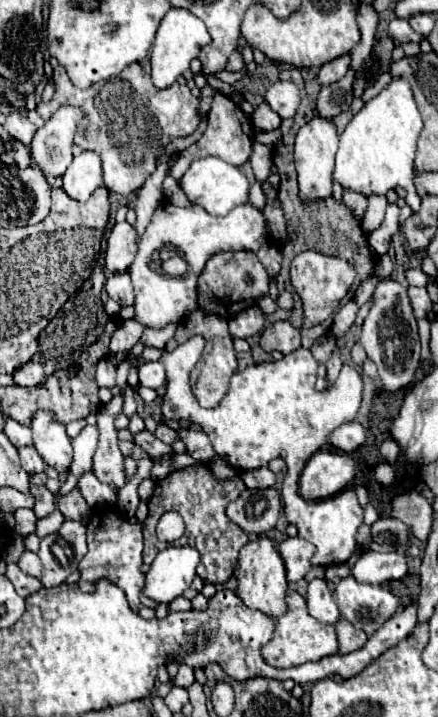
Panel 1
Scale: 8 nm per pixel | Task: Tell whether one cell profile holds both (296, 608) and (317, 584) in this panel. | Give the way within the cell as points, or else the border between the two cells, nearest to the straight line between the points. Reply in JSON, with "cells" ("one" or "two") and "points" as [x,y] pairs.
{"cells":"two","points":[[306,598],[308,613],[311,616],[313,616],[313,618],[316,618],[317,620],[319,620],[319,622],[326,622],[327,624],[334,625]]}

